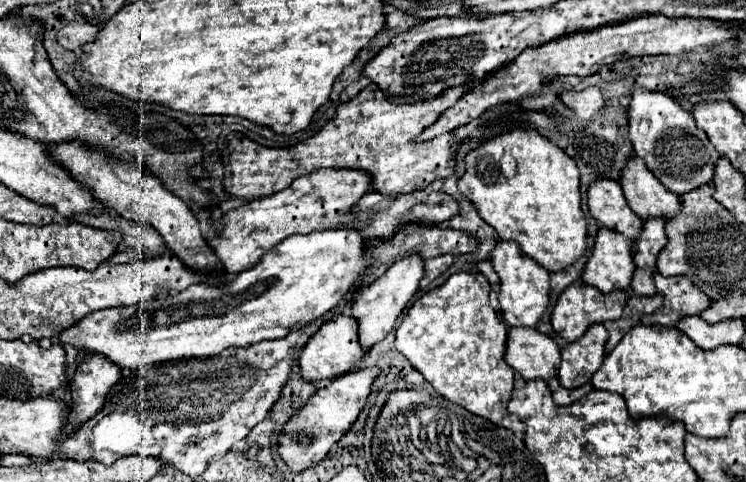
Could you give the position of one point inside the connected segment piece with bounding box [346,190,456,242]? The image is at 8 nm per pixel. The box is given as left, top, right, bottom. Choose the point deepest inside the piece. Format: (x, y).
(377, 216)

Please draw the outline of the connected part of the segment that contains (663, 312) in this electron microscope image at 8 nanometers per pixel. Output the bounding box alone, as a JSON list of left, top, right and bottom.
[642,272,710,326]

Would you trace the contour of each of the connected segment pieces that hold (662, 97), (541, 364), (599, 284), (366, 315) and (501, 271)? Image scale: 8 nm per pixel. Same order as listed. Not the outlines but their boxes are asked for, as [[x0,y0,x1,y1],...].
[[628,88,720,196],[504,328,592,406],[580,228,634,292],[350,254,424,350],[492,242,550,326]]

